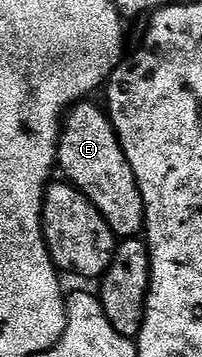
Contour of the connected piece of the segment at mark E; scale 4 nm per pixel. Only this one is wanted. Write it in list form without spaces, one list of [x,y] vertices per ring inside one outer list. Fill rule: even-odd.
[[[80,102],[68,111],[63,118],[63,126],[59,129],[59,158],[58,171],[63,171],[66,183],[72,188],[78,189],[93,207],[103,215],[105,222],[114,230],[116,237],[135,238],[144,231],[143,199],[141,190],[137,186],[137,178],[129,166],[129,162],[123,153],[123,147],[115,128],[111,125],[111,117],[102,107],[95,102]]]

